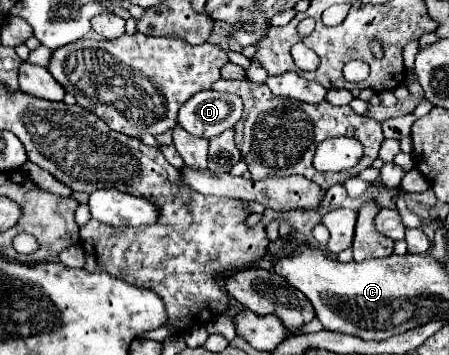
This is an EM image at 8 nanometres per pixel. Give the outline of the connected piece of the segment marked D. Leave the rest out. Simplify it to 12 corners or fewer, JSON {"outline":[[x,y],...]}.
{"outline":[[204,90],[178,112],[190,134],[212,138],[234,128],[242,102]]}

